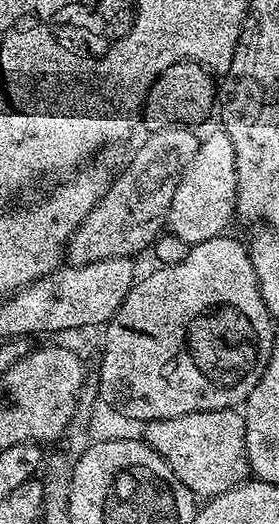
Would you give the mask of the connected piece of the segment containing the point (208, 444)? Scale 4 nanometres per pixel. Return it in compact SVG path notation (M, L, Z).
M237 409L196 411L170 419L148 420L143 427L143 442L171 465L171 473L187 485L194 497L222 495L246 482L251 475L245 417Z

